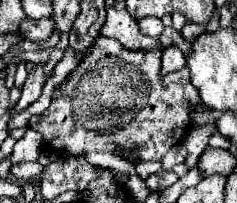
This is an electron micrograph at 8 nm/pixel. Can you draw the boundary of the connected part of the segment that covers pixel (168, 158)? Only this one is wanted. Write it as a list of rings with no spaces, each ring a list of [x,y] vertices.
[[[182,144],[171,148],[161,160],[163,170],[172,170],[173,166],[183,163],[187,157],[187,150]]]

